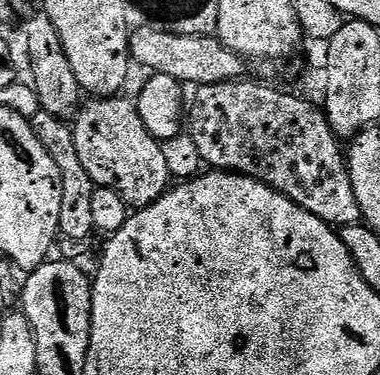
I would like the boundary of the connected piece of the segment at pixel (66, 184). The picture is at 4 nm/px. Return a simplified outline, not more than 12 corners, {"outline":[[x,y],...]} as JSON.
{"outline":[[38,108],[32,125],[60,168],[59,235],[82,242],[92,224],[92,176],[71,123]]}

